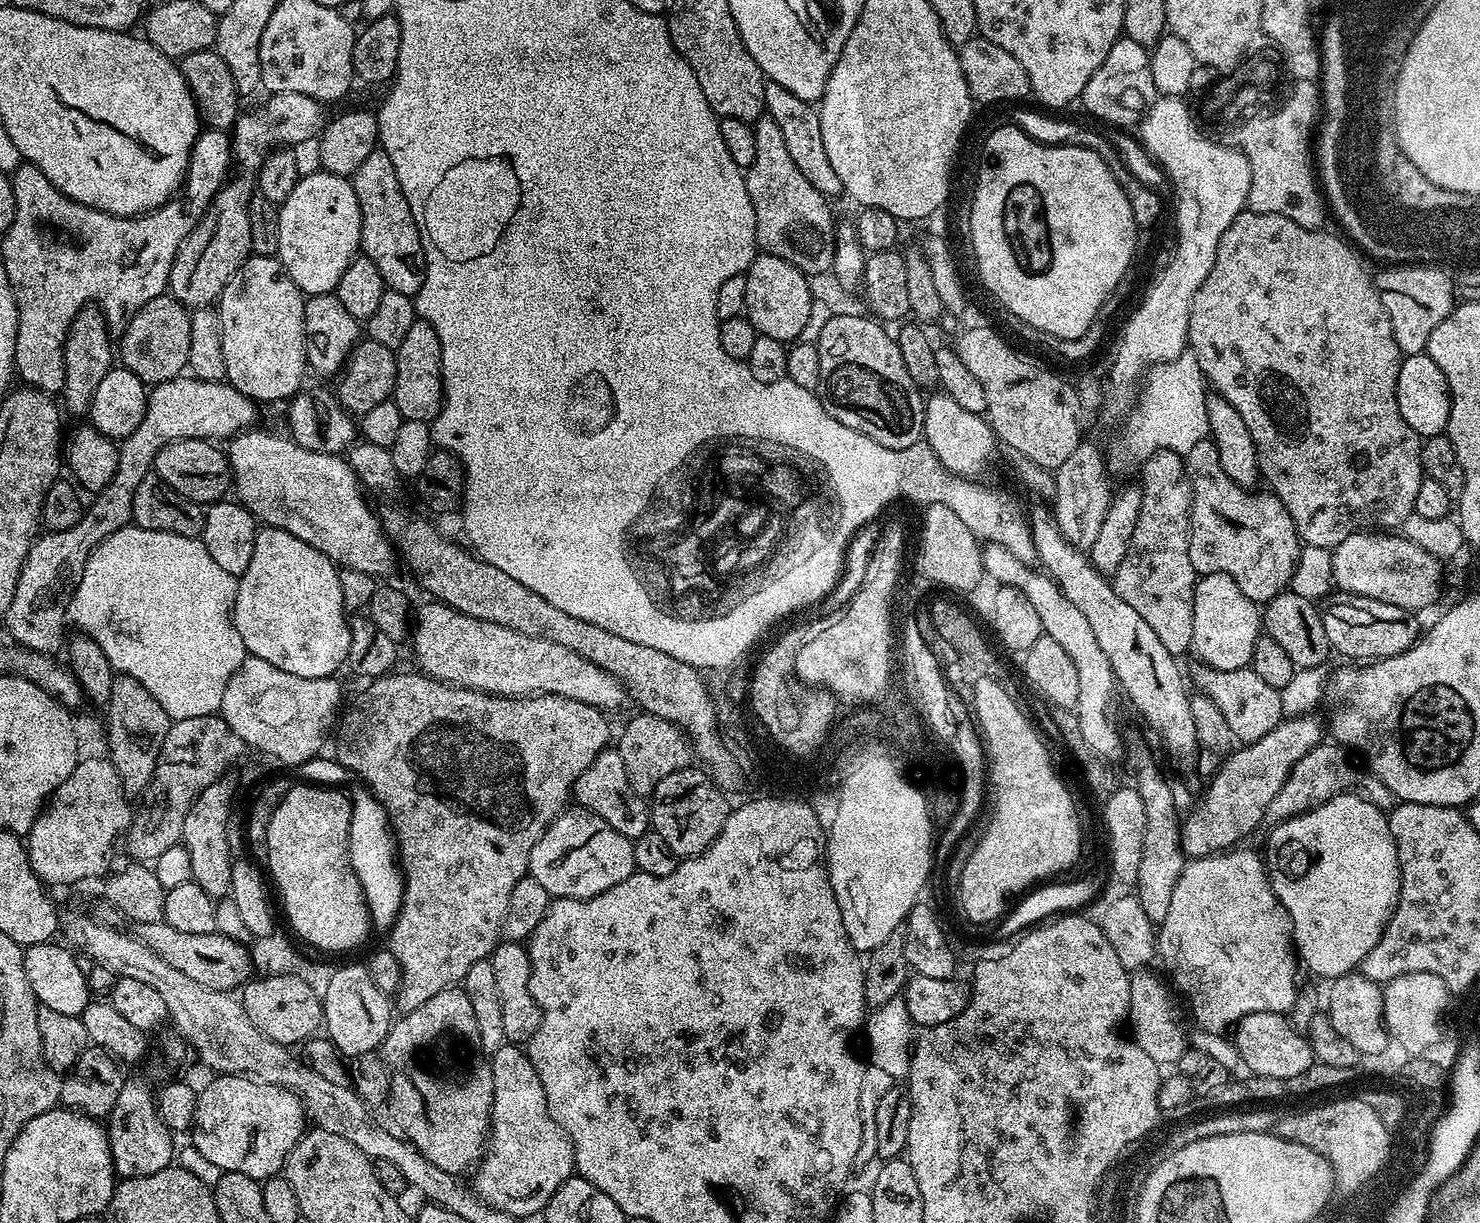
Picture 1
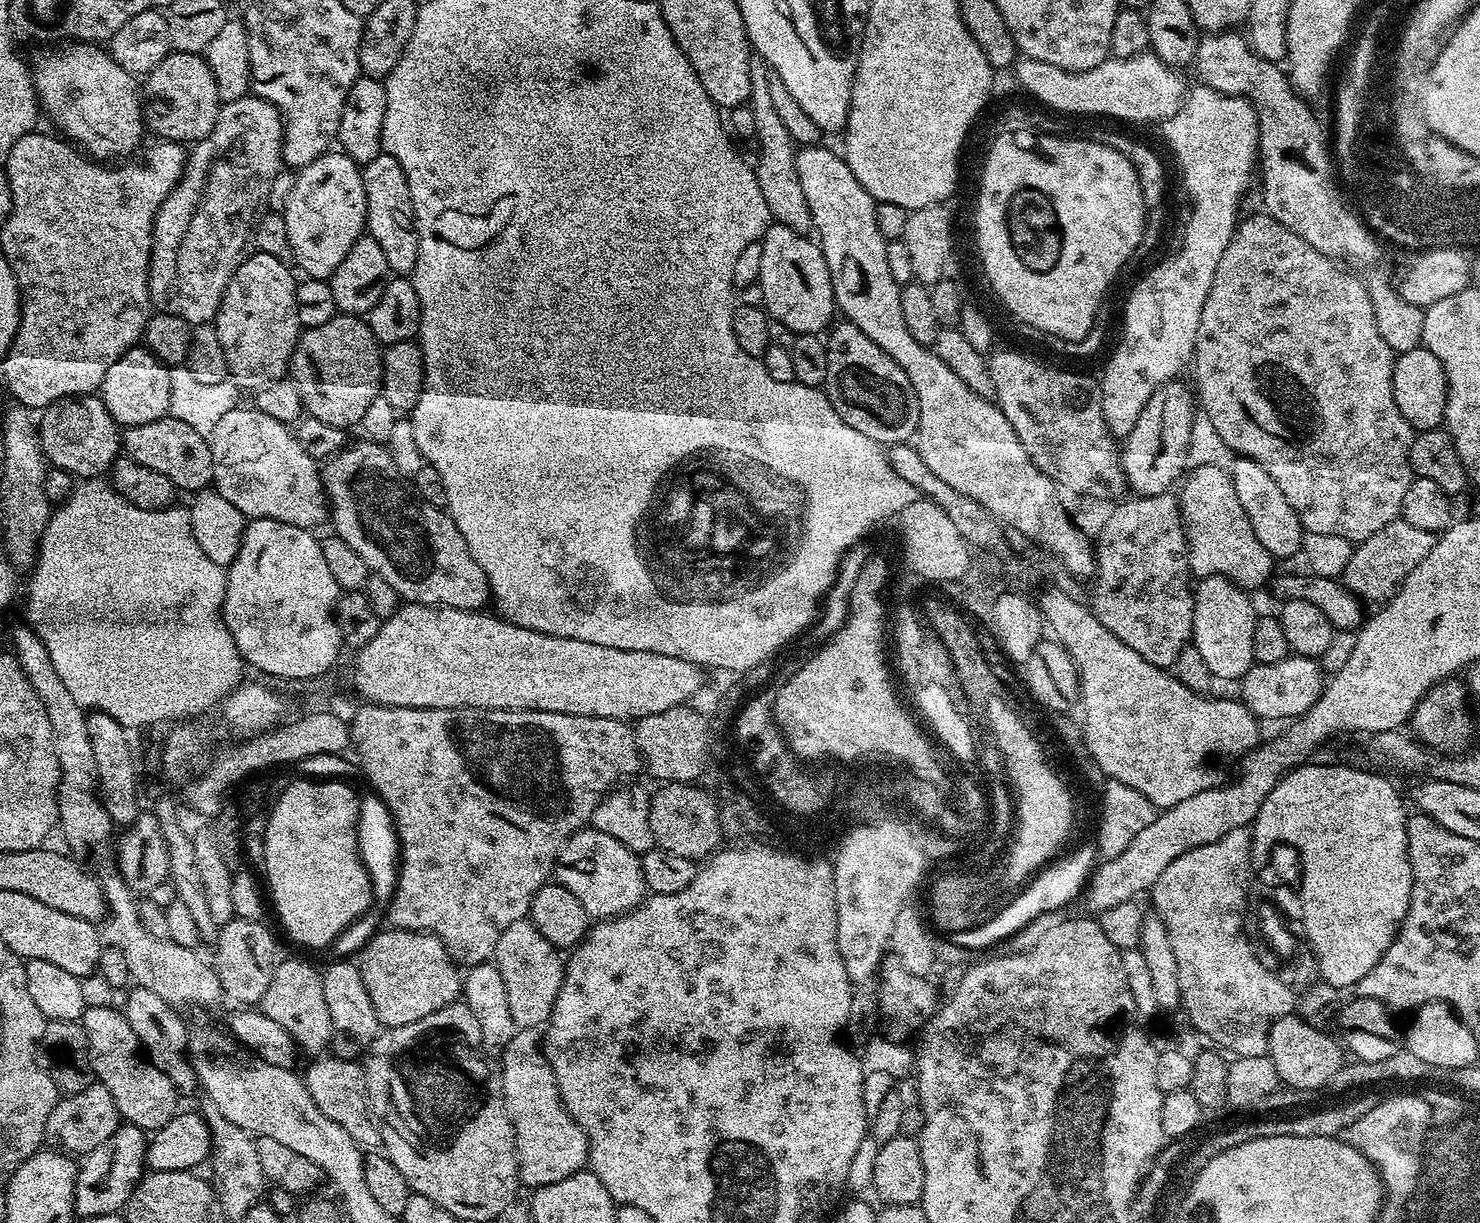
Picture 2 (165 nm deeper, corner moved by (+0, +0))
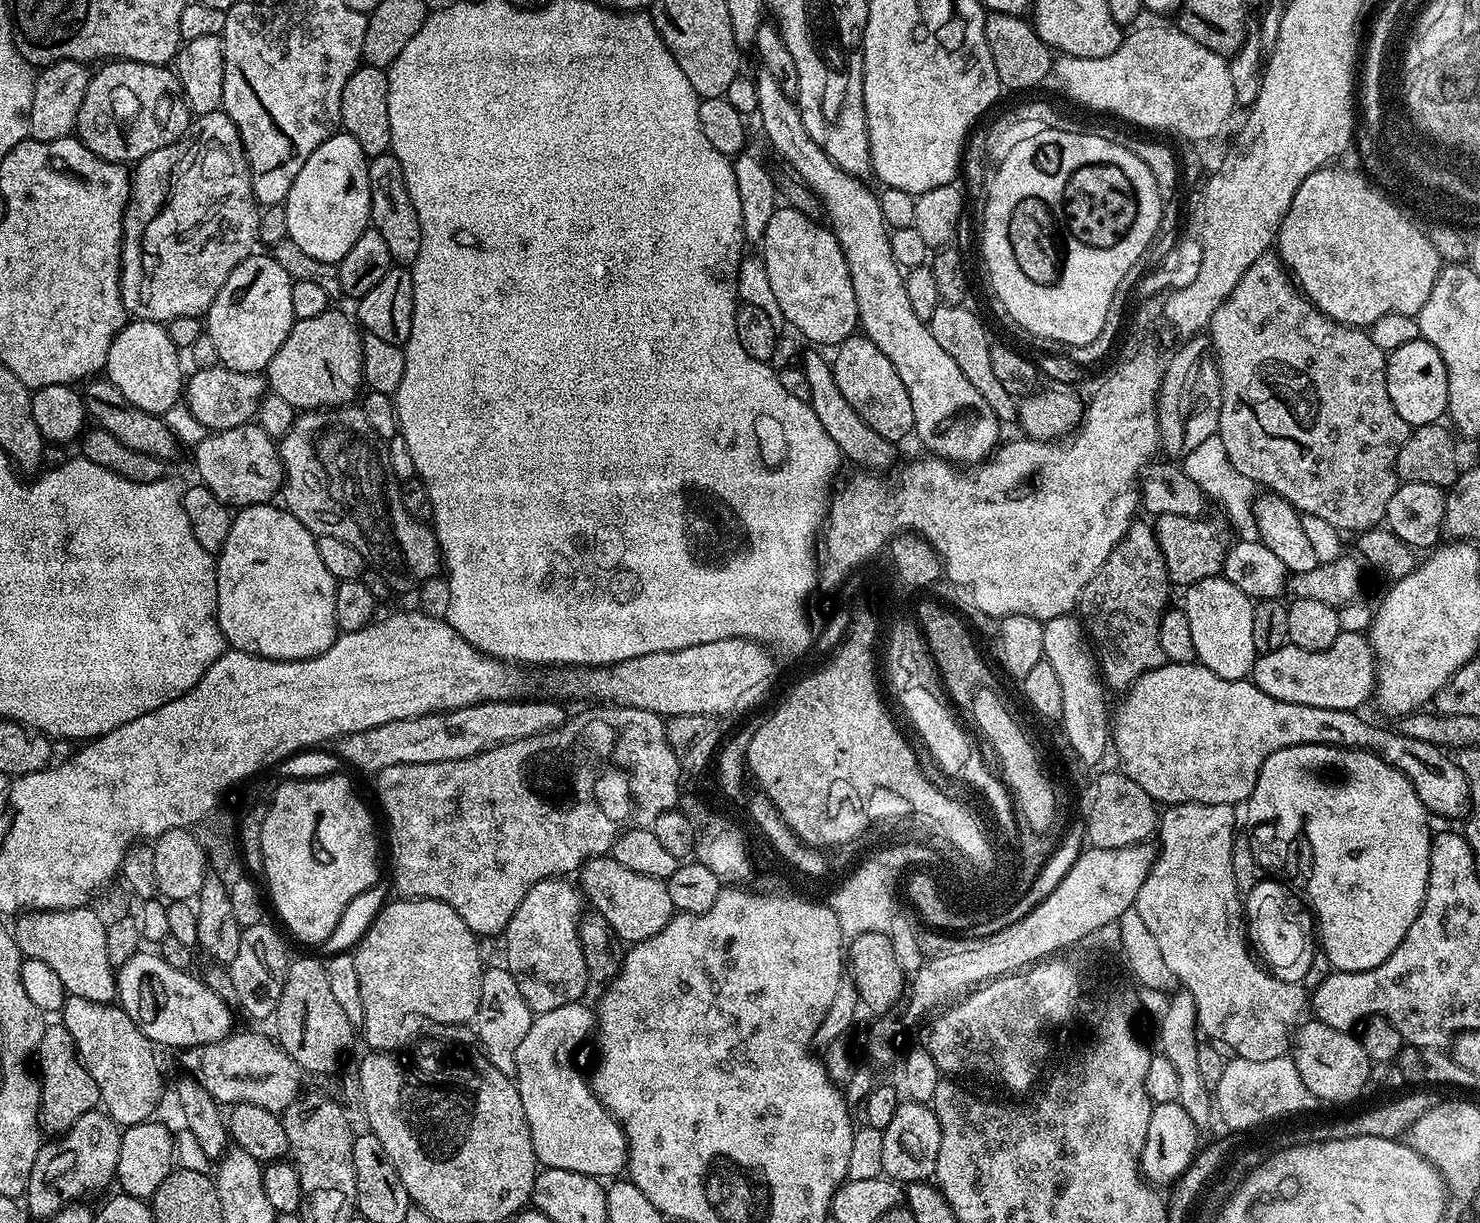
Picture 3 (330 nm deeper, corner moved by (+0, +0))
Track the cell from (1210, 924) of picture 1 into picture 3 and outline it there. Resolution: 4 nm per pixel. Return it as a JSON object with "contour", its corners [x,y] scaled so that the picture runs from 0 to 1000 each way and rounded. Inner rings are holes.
{"contour":[[[795,657],[787,660],[782,670],[782,687],[784,684],[784,690],[782,689],[781,704],[774,718],[774,721],[772,721],[772,728],[769,728],[769,734],[766,741],[769,744],[769,747],[772,749],[772,754],[774,754],[775,760],[777,760],[778,764],[780,764],[780,769],[782,770],[783,776],[785,777],[786,786],[790,790],[794,800],[796,802],[797,807],[799,810],[803,811],[807,816],[808,836],[810,843],[813,846],[814,844],[816,846],[814,848],[824,852],[828,858],[829,858],[828,856],[833,857],[835,859],[833,861],[837,866],[844,867],[845,868],[858,868],[858,865],[864,865],[871,859],[872,851],[874,847],[874,841],[879,833],[878,831],[882,827],[882,825],[884,823],[885,814],[882,810],[880,805],[865,802],[864,799],[859,797],[856,791],[852,790],[851,791],[849,789],[848,783],[843,779],[843,774],[845,775],[845,772],[843,769],[843,770],[841,769],[841,765],[842,767],[841,760],[840,758],[838,760],[838,752],[839,756],[839,733],[838,729],[834,724],[832,693],[836,686],[835,664],[836,661],[832,657]]]}

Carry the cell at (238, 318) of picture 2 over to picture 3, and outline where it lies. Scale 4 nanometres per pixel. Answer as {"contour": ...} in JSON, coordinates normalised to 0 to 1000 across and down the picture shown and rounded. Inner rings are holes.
{"contour":[[[171,208],[161,216],[153,227],[150,237],[145,244],[139,256],[139,273],[145,280],[146,294],[151,300],[161,304],[178,305],[180,302],[182,293],[188,289],[188,283],[193,280],[198,264],[200,262],[199,249],[196,248],[196,237],[197,236],[197,226],[188,217],[188,214],[183,209]]]}

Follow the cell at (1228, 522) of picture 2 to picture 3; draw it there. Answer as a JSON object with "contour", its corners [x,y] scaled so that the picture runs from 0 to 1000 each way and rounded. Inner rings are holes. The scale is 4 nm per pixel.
{"contour":[[[788,420],[780,423],[780,431],[782,446],[786,454],[786,459],[789,464],[789,473],[793,478],[802,479],[807,476],[812,476],[812,473],[825,470],[827,463],[827,454],[830,451],[830,439],[827,439],[827,435],[817,424],[809,422],[799,422],[799,420]]]}

